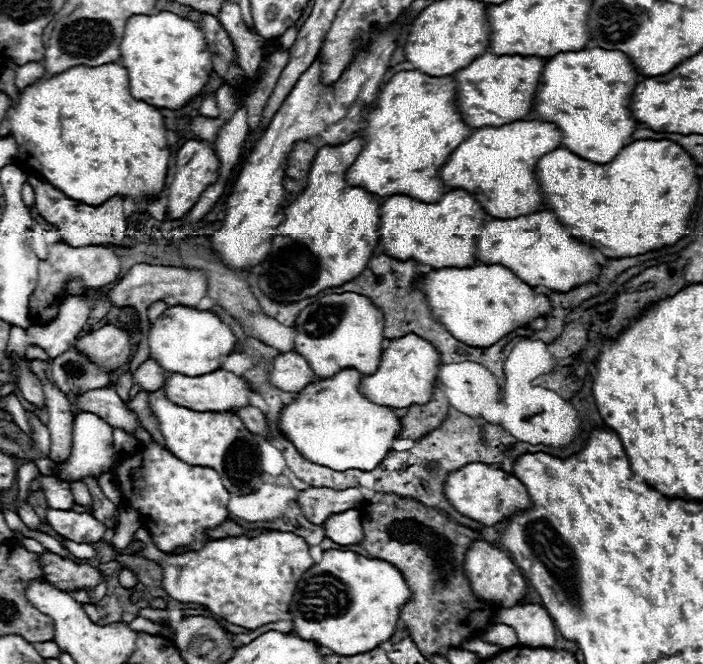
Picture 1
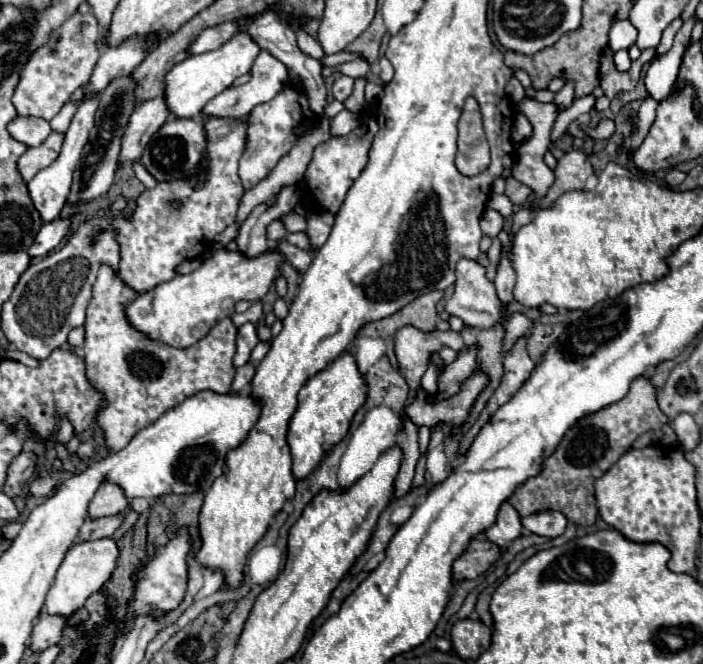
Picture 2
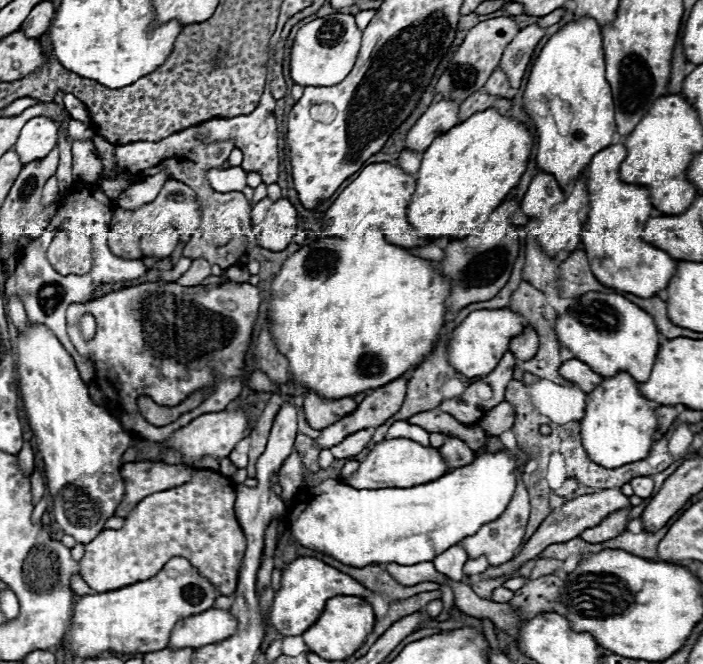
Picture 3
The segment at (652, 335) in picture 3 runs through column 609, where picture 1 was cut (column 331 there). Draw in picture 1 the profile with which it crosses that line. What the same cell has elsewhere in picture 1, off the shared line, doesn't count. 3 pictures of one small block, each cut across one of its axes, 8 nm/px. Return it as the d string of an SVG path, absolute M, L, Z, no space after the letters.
M344 292L322 296L302 310L294 326L296 352L306 358L320 378L334 376L336 372L348 368L356 368L366 376L374 374L380 366L380 356L386 348L384 314L376 304L372 304L370 298L362 294Z

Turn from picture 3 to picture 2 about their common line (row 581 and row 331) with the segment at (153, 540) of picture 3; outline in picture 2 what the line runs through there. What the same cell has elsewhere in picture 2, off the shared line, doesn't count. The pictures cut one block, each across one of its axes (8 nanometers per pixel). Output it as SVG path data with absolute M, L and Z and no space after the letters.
M108 264L100 266L84 324L86 340L82 346L82 358L86 364L86 378L106 400L106 406L96 414L96 422L104 432L108 454L122 450L140 428L154 422L184 398L200 390L214 390L220 394L230 392L236 374L232 358L236 352L238 328L232 318L216 322L194 346L174 348L148 338L128 322L126 308L136 296L138 292L126 286Z

